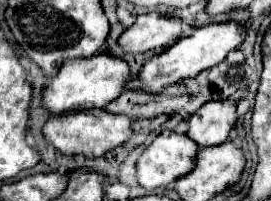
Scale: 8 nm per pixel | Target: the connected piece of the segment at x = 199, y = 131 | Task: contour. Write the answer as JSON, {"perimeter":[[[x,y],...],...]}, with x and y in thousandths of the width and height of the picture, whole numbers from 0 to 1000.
{"perimeter":[[[804,493],[745,522],[738,572],[694,582],[694,682],[738,731],[790,731],[841,692],[849,642],[871,612],[871,502]]]}

